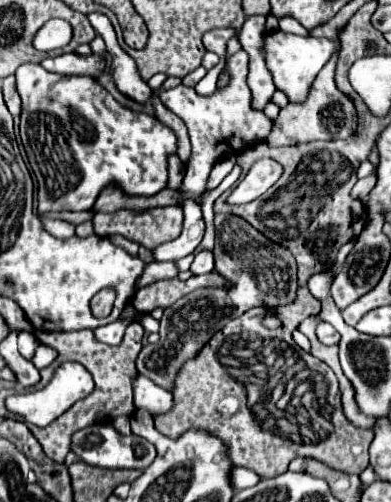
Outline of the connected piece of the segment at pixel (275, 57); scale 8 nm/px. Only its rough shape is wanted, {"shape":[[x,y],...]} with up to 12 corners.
{"shape":[[273,32],[261,50],[275,88],[307,100],[335,54],[325,38]]}

